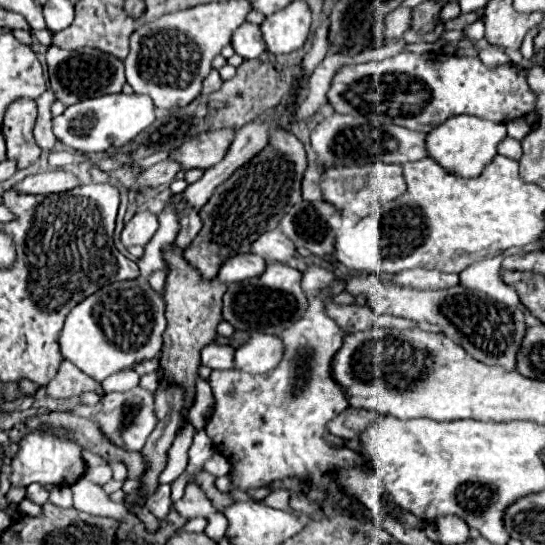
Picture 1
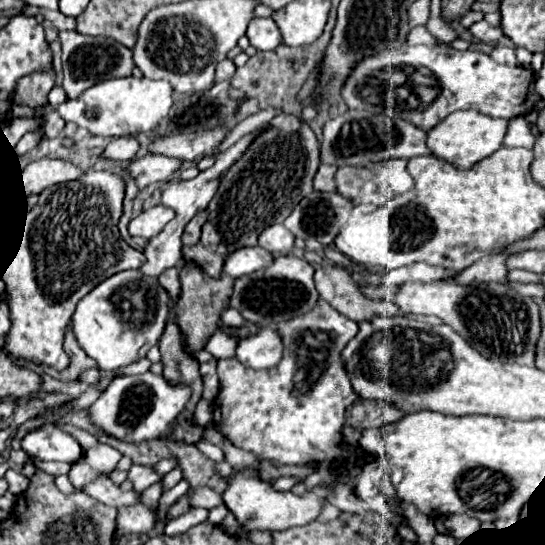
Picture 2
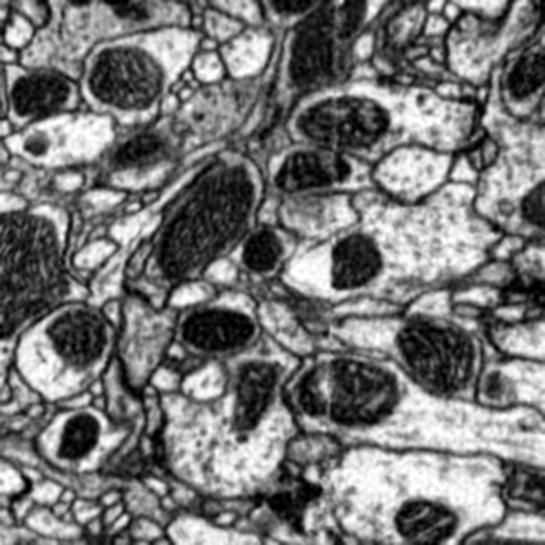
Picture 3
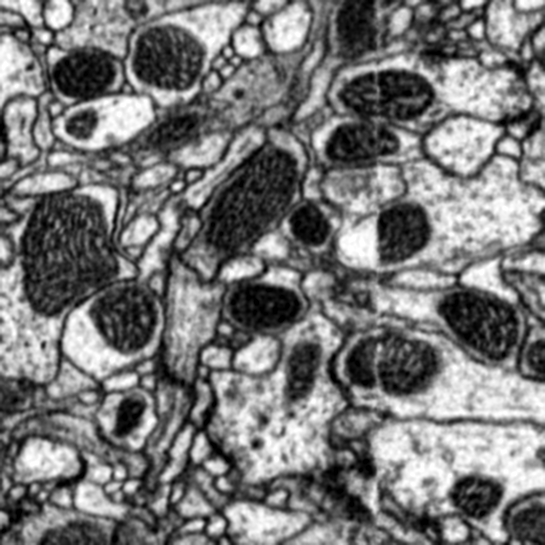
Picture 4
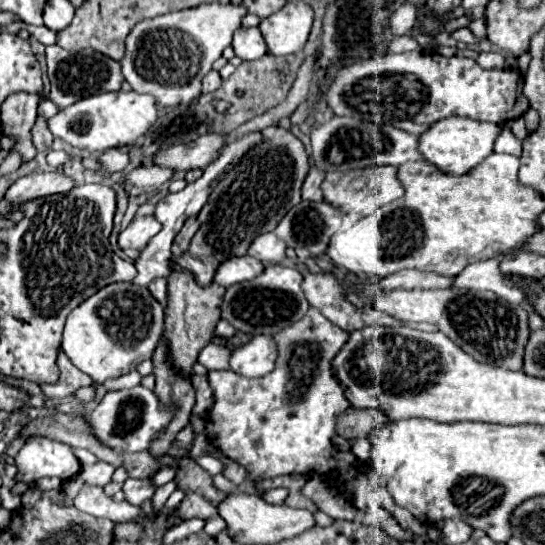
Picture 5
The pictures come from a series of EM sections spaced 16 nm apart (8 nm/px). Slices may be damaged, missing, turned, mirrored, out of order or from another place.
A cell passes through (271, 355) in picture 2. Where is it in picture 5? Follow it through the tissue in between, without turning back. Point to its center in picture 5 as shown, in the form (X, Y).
(257, 359)

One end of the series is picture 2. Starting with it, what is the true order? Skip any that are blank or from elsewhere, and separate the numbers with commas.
2, 3, 5, 4, 1

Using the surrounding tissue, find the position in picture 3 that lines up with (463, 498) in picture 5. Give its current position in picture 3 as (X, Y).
(411, 526)

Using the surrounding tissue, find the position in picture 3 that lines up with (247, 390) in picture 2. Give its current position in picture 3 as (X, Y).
(189, 424)

